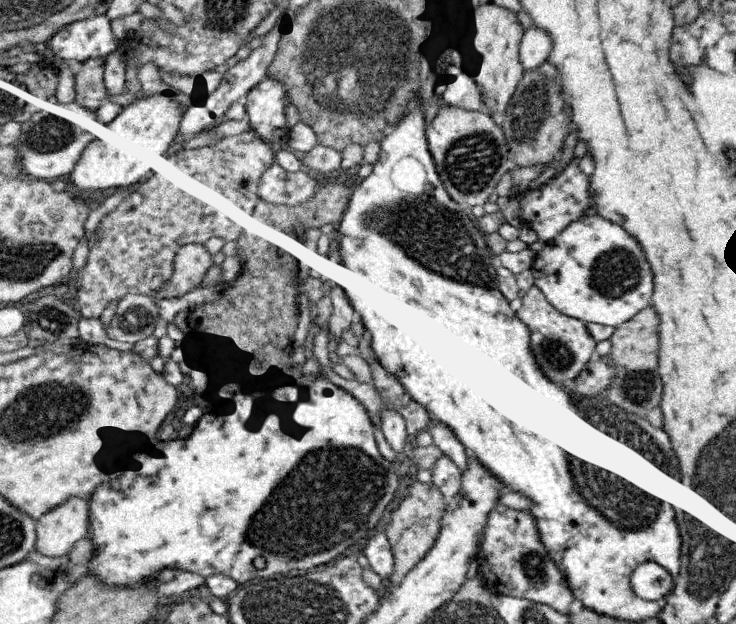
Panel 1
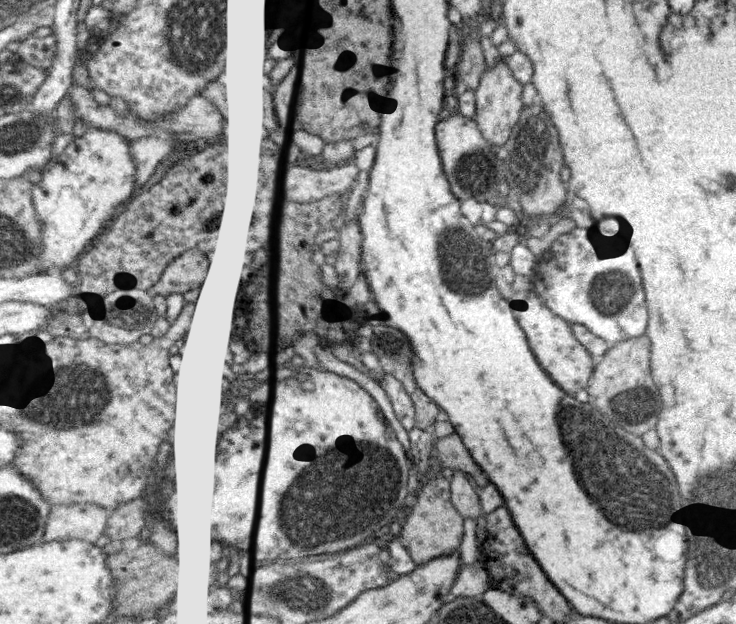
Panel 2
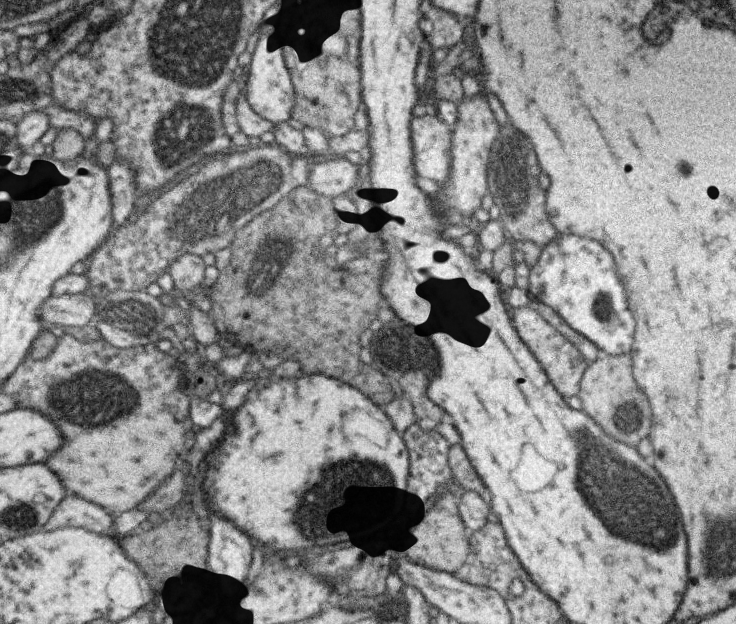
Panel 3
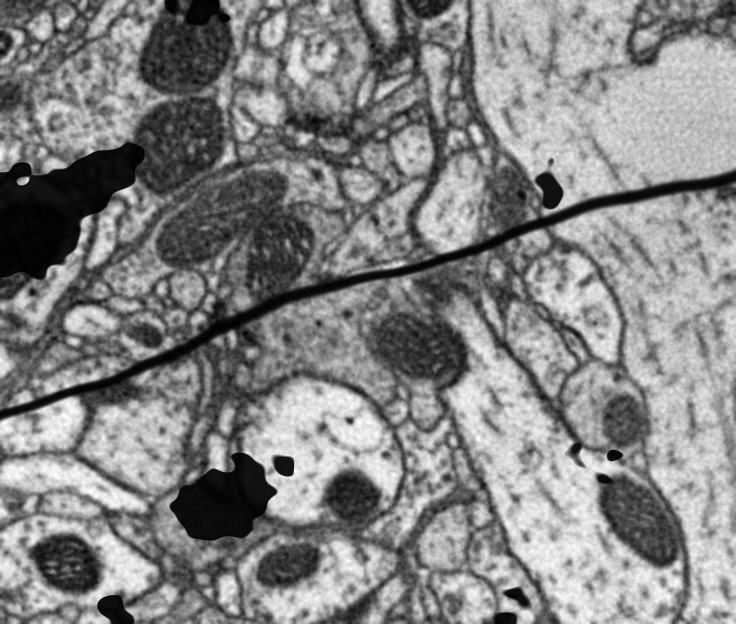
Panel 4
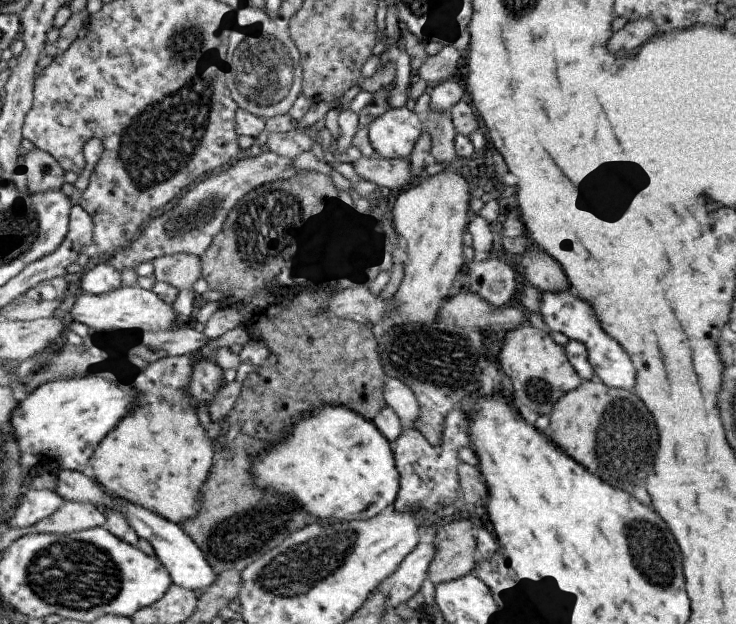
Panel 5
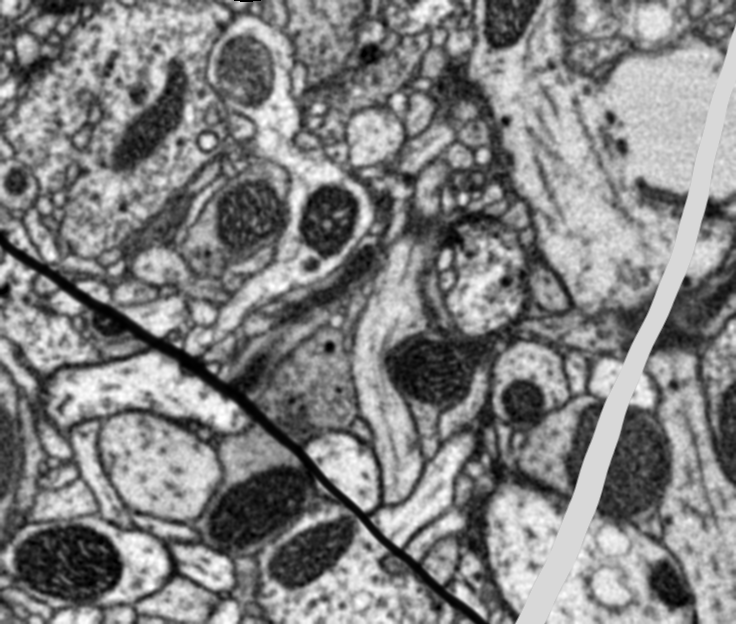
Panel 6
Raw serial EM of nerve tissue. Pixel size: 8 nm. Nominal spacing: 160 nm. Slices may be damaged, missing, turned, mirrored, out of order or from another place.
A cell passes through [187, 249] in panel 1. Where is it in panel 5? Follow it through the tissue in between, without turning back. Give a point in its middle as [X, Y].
[182, 271]

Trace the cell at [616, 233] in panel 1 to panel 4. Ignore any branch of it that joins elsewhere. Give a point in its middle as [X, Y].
[567, 283]

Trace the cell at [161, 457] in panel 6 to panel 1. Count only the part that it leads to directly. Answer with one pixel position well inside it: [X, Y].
[53, 426]

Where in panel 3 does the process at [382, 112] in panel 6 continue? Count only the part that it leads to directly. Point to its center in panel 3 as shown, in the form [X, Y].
[431, 140]

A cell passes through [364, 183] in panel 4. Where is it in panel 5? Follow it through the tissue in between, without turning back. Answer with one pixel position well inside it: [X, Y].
[389, 174]

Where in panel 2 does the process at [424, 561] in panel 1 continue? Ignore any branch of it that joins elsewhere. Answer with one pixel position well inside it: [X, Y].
[404, 606]

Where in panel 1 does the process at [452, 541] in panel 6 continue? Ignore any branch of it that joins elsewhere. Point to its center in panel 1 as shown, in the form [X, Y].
[415, 523]

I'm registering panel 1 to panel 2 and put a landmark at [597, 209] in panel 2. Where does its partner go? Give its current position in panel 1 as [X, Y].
[592, 203]

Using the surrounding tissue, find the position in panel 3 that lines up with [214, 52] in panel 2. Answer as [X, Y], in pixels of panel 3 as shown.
[222, 51]

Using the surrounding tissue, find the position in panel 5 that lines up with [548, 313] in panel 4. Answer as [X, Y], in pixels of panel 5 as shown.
[551, 321]

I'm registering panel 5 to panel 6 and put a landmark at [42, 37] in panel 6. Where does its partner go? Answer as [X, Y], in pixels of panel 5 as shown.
[56, 31]

